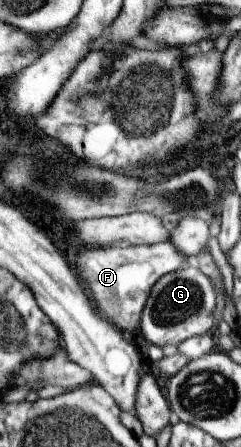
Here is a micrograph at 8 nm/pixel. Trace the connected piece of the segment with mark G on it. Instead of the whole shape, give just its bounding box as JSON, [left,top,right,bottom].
[140,264,215,346]

